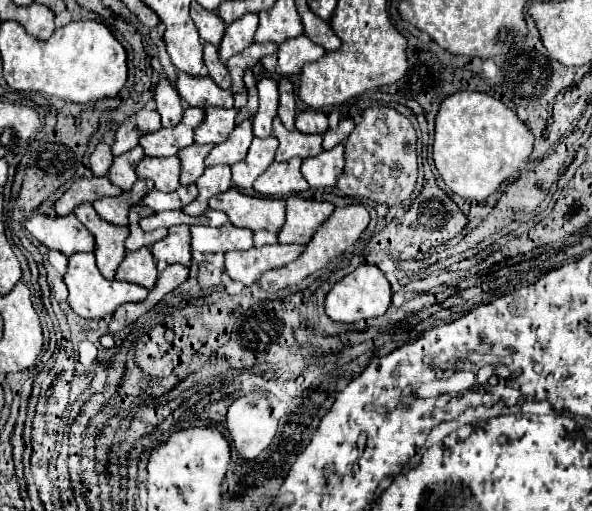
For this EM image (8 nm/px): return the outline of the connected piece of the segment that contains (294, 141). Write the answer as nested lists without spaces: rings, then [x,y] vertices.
[[[278,117],[274,119],[272,129],[274,129],[274,137],[280,141],[274,161],[286,161],[286,159],[290,159],[294,155],[306,159],[306,157],[312,157],[314,153],[322,151],[322,135],[286,131],[286,127],[282,127]]]

